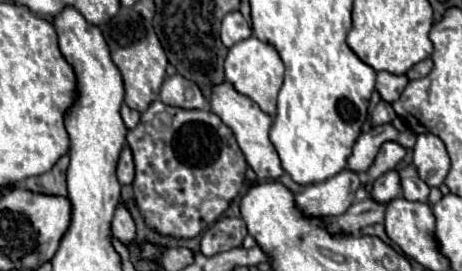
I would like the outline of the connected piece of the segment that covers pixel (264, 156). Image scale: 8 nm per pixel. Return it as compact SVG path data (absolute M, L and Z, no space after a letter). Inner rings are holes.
M223 81L223 83L211 87L209 109L233 131L233 135L235 135L241 151L245 153L247 163L257 173L257 179L263 179L263 181L265 179L279 179L283 175L279 155L277 155L273 143L269 141L269 129L271 129L273 119L267 113L263 113L259 109L259 105L255 105L255 101L251 101L245 95L241 95L229 81Z

